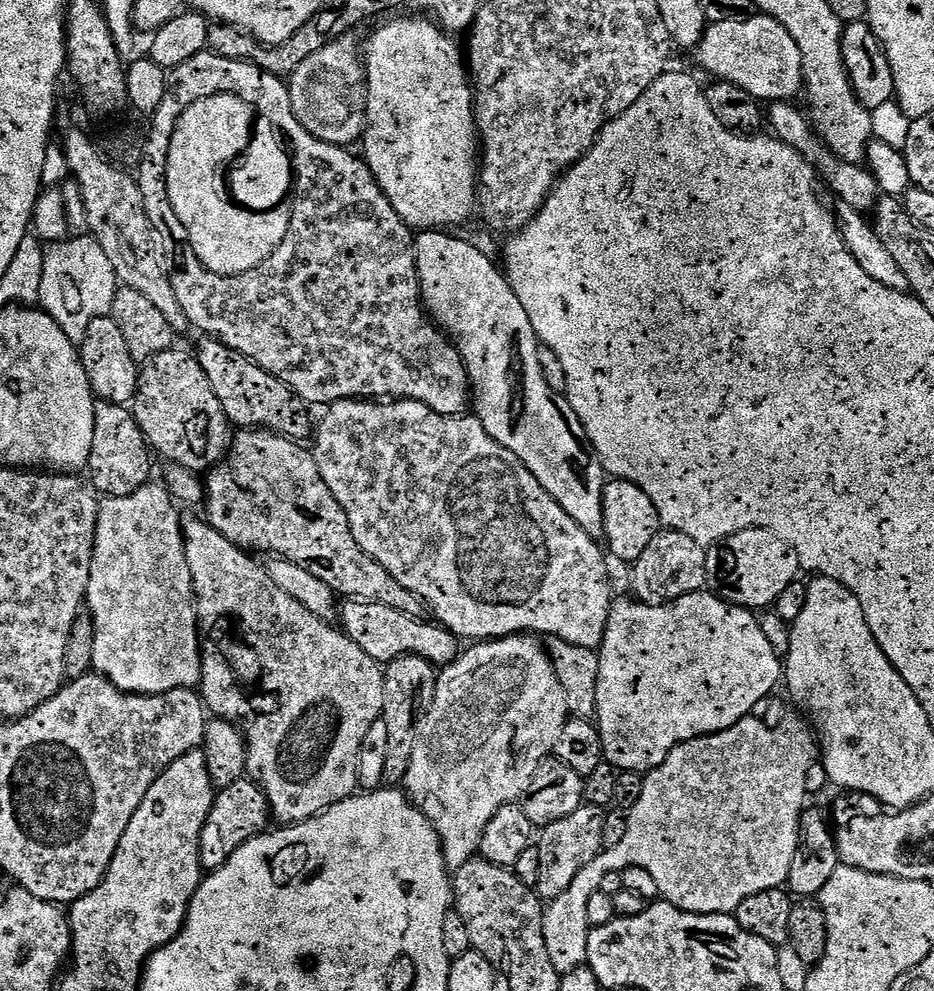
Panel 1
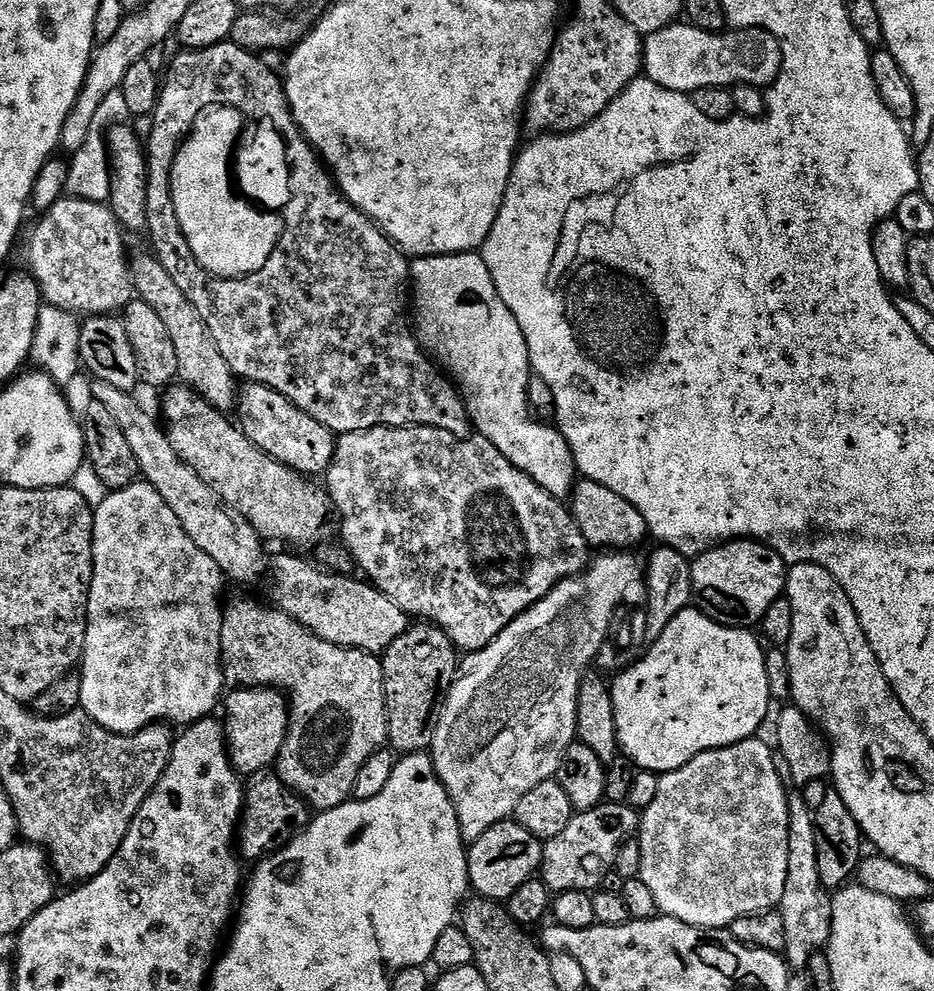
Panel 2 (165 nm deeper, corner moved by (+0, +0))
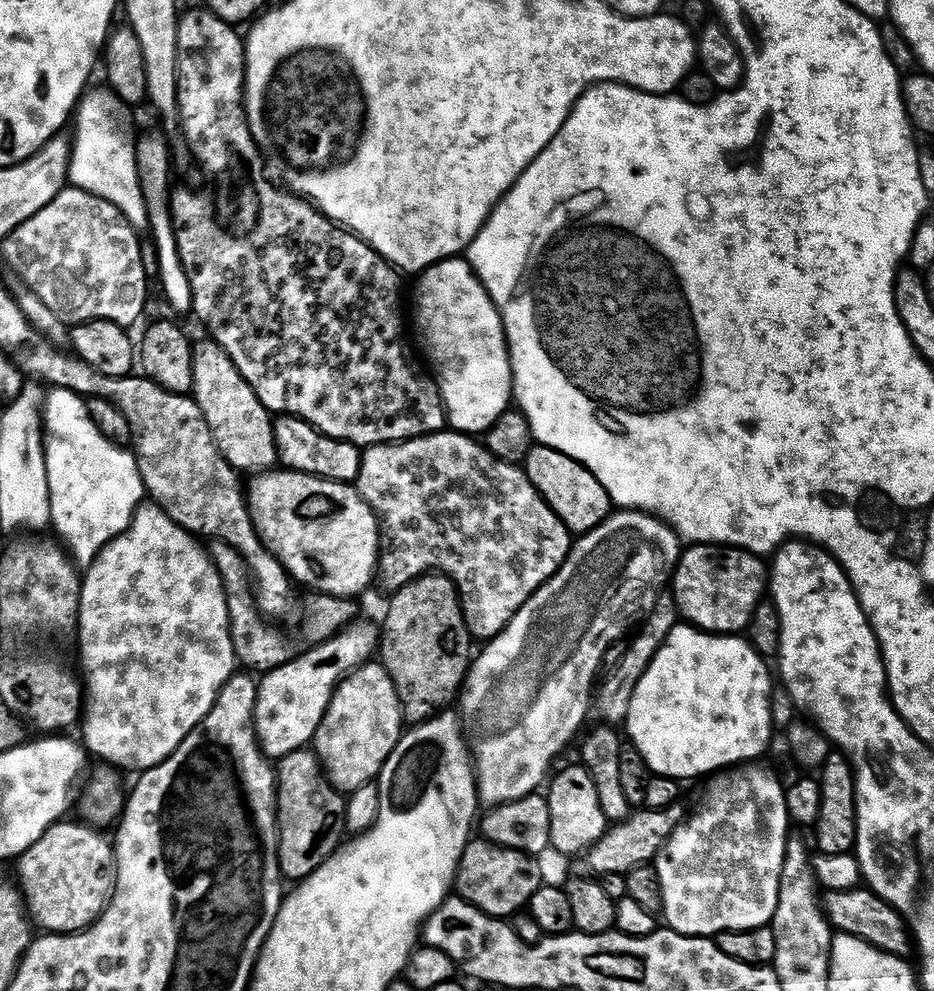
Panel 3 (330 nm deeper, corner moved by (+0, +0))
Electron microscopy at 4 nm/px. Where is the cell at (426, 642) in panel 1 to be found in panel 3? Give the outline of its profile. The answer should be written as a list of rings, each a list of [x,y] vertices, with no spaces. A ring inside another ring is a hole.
[[[215,540],[210,546],[212,563],[215,564],[221,579],[224,580],[224,592],[227,594],[227,610],[229,625],[232,630],[232,644],[240,644],[240,652],[244,652],[244,658],[239,663],[245,669],[260,674],[274,670],[299,655],[300,651],[306,651],[313,645],[321,644],[333,638],[344,629],[349,627],[350,622],[356,614],[356,602],[347,597],[328,596],[324,593],[308,594],[305,599],[298,599],[298,594],[293,591],[286,594],[281,602],[271,601],[268,608],[274,612],[284,612],[294,625],[298,626],[298,646],[290,642],[283,632],[272,624],[263,622],[262,616],[254,602],[256,599],[248,564],[240,557],[235,548]]]

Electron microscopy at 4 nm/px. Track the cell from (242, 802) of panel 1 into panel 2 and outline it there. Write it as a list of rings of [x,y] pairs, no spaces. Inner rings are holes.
[[[265,770],[247,777],[243,789],[242,834],[244,830],[244,848],[250,855],[267,858],[279,852],[307,825],[309,819],[310,812],[304,801],[281,782],[275,771]]]

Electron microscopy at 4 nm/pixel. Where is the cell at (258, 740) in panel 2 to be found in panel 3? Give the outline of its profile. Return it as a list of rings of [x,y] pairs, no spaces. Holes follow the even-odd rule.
[[[362,622],[265,673],[257,683],[254,719],[258,745],[264,756],[274,762],[286,754],[305,749],[315,739],[337,685],[349,673],[367,663],[377,653],[378,647],[377,627]]]

